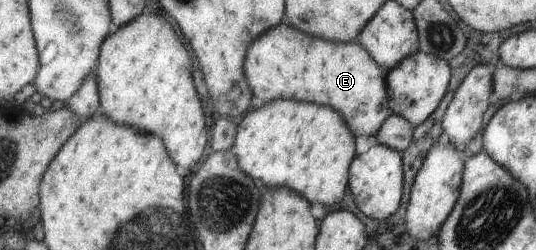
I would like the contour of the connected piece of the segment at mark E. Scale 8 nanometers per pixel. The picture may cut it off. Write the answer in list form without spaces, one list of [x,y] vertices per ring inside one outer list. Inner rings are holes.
[[[277,23],[271,31],[256,37],[246,51],[243,64],[244,76],[252,95],[264,102],[276,99],[290,99],[331,106],[343,118],[354,136],[373,138],[381,122],[392,113],[388,106],[385,83],[387,69],[379,66],[356,41],[330,42],[326,39],[305,35],[293,29],[289,23]]]

